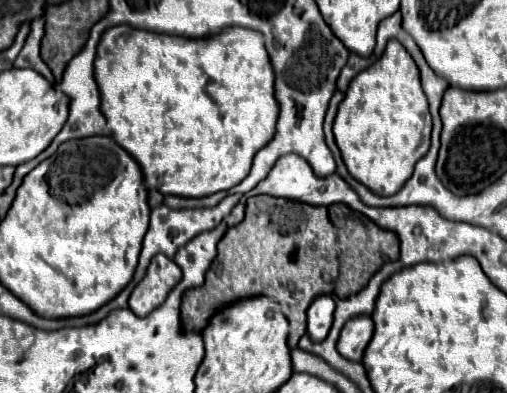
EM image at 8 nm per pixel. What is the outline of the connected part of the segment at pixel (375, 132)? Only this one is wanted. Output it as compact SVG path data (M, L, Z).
M389 40L383 56L351 80L339 104L333 134L351 176L375 194L391 196L411 178L415 162L427 154L431 126L419 68L403 44Z

